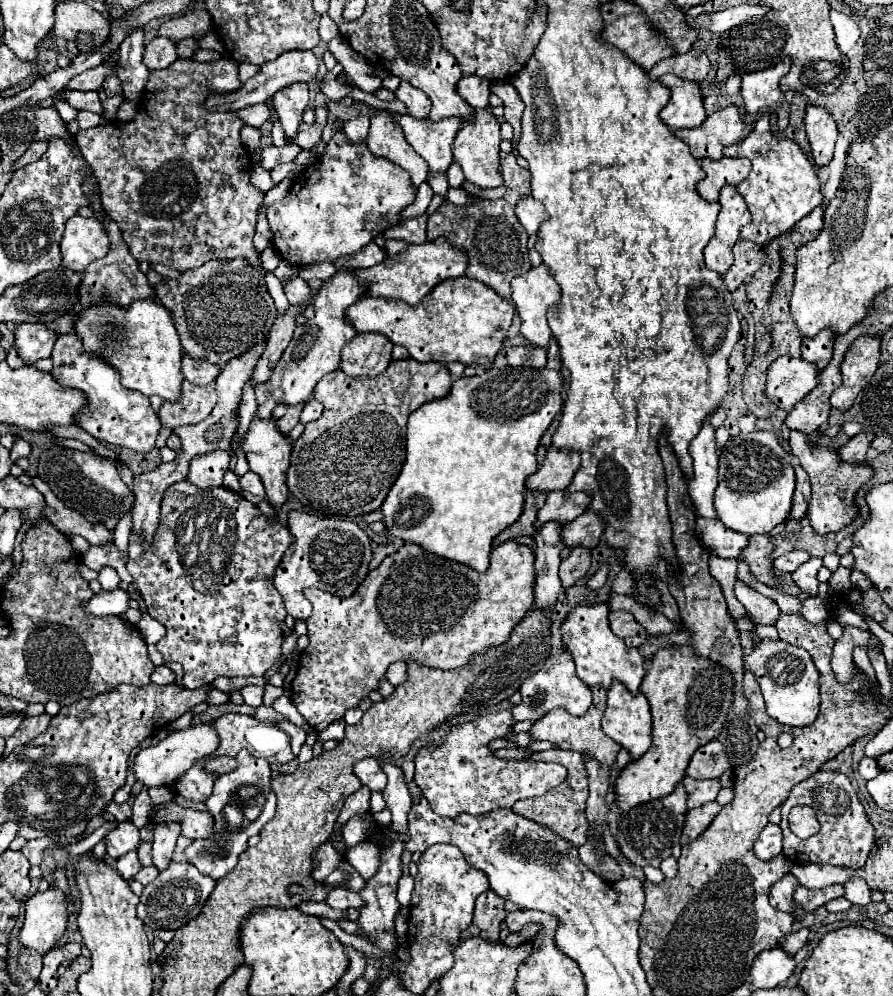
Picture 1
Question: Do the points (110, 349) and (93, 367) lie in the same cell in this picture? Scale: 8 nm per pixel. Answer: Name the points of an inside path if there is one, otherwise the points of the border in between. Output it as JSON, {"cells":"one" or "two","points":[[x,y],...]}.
{"cells":"two","points":[[72,333],[79,336],[82,348],[86,352],[95,354],[106,364],[116,368],[120,373],[121,383],[126,388],[129,388]]}

